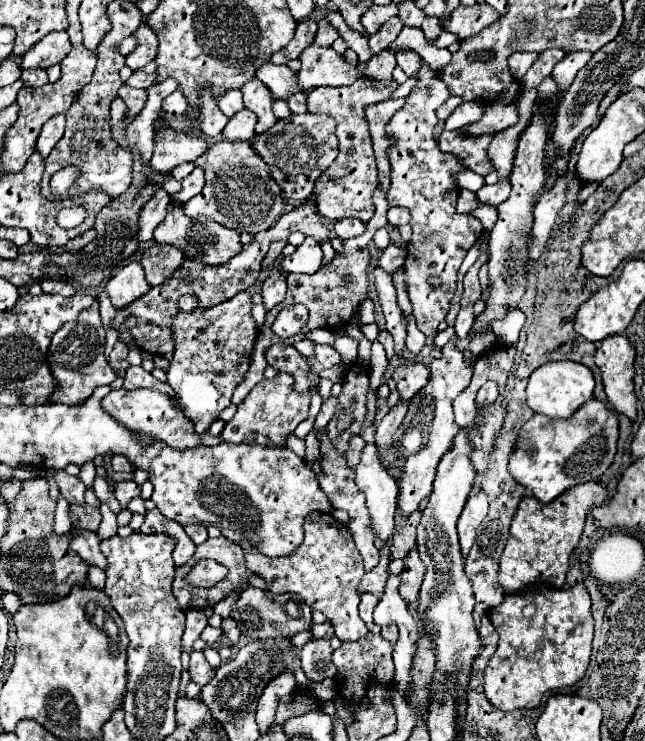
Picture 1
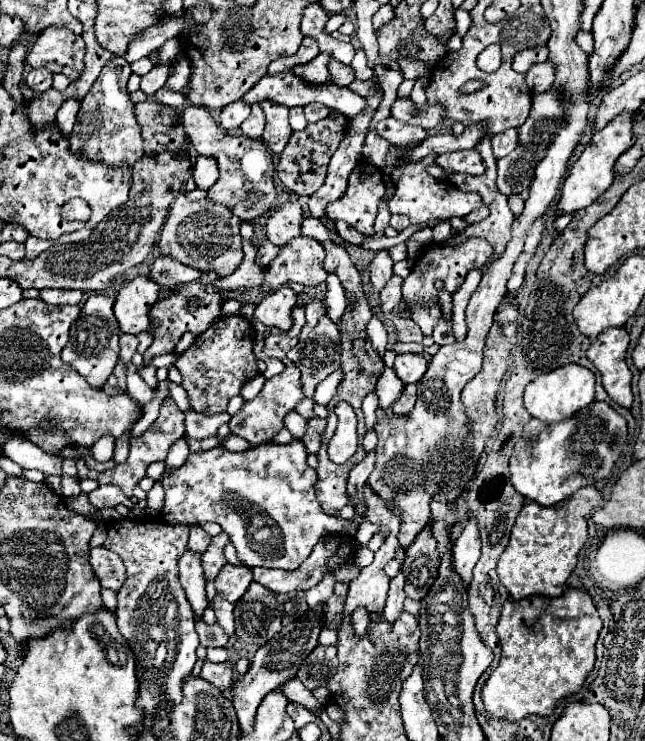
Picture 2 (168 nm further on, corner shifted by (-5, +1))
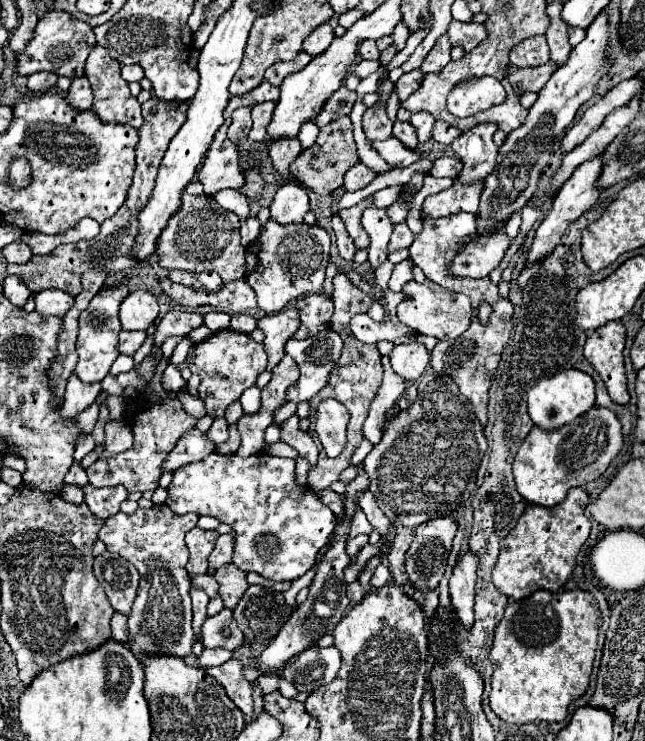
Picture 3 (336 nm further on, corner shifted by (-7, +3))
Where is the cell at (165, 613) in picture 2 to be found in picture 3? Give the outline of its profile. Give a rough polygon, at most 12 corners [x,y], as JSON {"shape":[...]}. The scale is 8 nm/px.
{"shape":[[166,504],[110,516],[98,538],[142,580],[134,654],[192,654],[184,536]]}

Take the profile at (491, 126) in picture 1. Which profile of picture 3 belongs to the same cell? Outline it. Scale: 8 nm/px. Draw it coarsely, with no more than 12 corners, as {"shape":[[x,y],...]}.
{"shape":[[394,136],[372,142],[392,166],[410,166],[420,150],[408,150]]}

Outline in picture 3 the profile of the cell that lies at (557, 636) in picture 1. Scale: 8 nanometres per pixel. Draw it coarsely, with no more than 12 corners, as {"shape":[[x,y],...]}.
{"shape":[[536,590],[494,630],[490,708],[560,722],[588,684],[590,592]]}

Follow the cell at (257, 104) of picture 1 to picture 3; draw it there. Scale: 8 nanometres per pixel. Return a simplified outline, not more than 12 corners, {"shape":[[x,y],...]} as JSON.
{"shape":[[298,140],[270,144],[276,184],[290,178],[290,164],[302,152]]}

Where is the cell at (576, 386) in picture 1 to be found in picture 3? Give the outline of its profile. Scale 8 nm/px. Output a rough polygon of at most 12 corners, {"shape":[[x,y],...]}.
{"shape":[[580,370],[542,378],[528,392],[534,426],[556,430],[594,406]]}

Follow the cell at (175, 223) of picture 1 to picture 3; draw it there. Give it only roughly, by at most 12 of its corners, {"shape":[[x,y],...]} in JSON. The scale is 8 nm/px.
{"shape":[[182,196],[158,240],[166,270],[244,276],[240,220]]}

